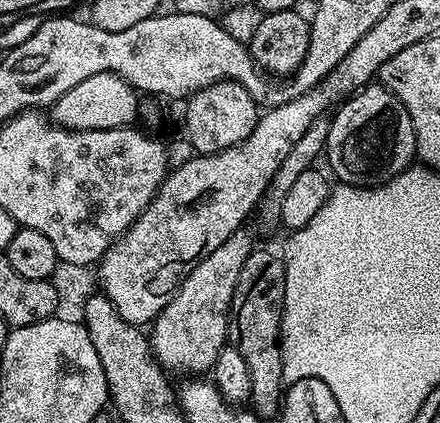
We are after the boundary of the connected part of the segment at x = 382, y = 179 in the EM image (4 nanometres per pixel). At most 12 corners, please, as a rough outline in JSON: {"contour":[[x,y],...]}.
{"contour":[[383,84],[343,101],[326,160],[374,188],[417,159],[404,103]]}

